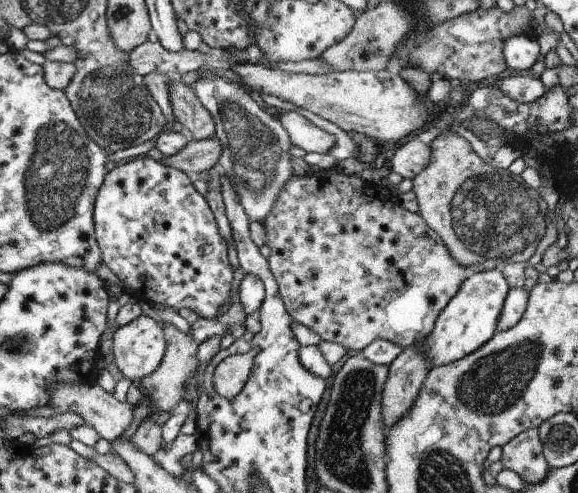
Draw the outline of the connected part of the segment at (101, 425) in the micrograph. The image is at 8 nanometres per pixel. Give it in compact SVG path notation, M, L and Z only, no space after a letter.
M55 383L55 385L49 385L47 391L49 391L49 403L47 403L47 406L56 411L57 414L70 412L81 416L86 425L93 427L99 433L99 437L107 439L109 442L120 437L133 423L135 407L128 402L118 402L113 393L107 392L97 383L93 385L85 383Z

